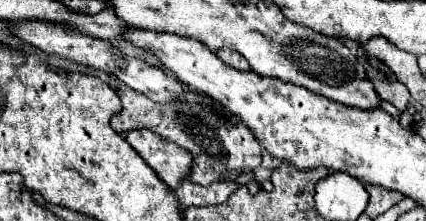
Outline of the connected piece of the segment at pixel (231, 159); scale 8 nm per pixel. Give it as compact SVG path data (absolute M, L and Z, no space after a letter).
M110 75L110 83L122 101L122 111L112 115L110 127L118 133L132 129L150 129L160 137L176 143L186 149L194 163L190 175L186 177L198 185L212 185L220 179L236 179L244 173L252 173L262 159L262 147L256 137L250 133L246 125L234 119L224 119L224 115L216 115L216 111L208 111L208 107L180 107L180 103L152 103L146 95L124 87L120 79Z

